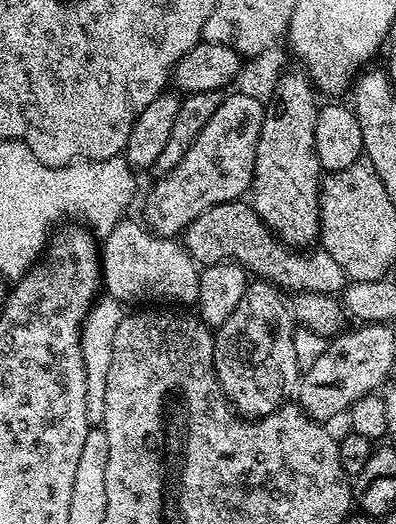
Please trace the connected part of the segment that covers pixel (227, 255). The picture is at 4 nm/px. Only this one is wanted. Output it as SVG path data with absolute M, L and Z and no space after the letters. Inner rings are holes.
M245 199L233 200L212 206L200 214L180 236L181 243L192 259L202 266L233 262L241 264L247 273L277 284L279 288L293 293L325 292L341 294L348 277L344 266L332 258L322 247L299 250L285 244L275 232L256 214ZM314 251L315 252L310 252Z

